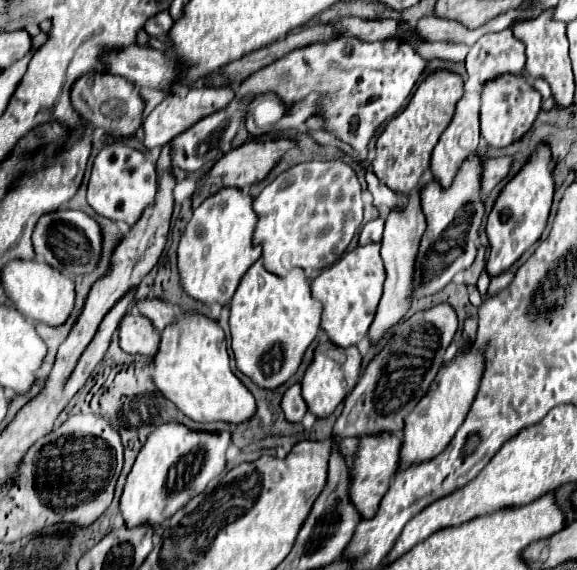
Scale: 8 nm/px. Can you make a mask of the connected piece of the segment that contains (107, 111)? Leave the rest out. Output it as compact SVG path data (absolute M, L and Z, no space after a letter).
M89 73L89 77L81 77L81 81L73 85L71 101L73 101L73 107L87 117L87 121L91 121L95 127L101 127L107 135L117 135L121 139L133 137L143 121L145 101L141 99L139 89L117 75Z

